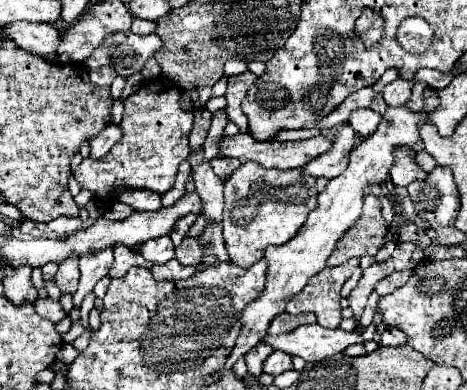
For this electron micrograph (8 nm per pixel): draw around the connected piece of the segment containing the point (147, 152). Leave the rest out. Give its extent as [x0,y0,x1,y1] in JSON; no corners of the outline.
[72,80,194,200]

